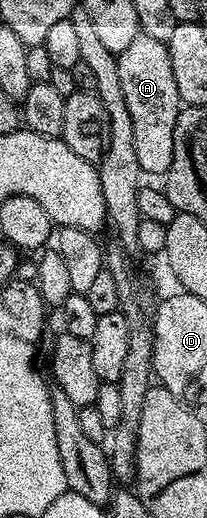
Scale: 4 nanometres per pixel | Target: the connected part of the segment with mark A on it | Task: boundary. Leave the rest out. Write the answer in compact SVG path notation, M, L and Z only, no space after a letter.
M140 32L133 44L118 54L117 73L121 79L121 92L125 95L125 108L129 108L129 116L133 119L137 164L141 164L144 175L166 175L169 164L173 164L173 128L177 128L181 109L166 42L153 40L153 36Z

